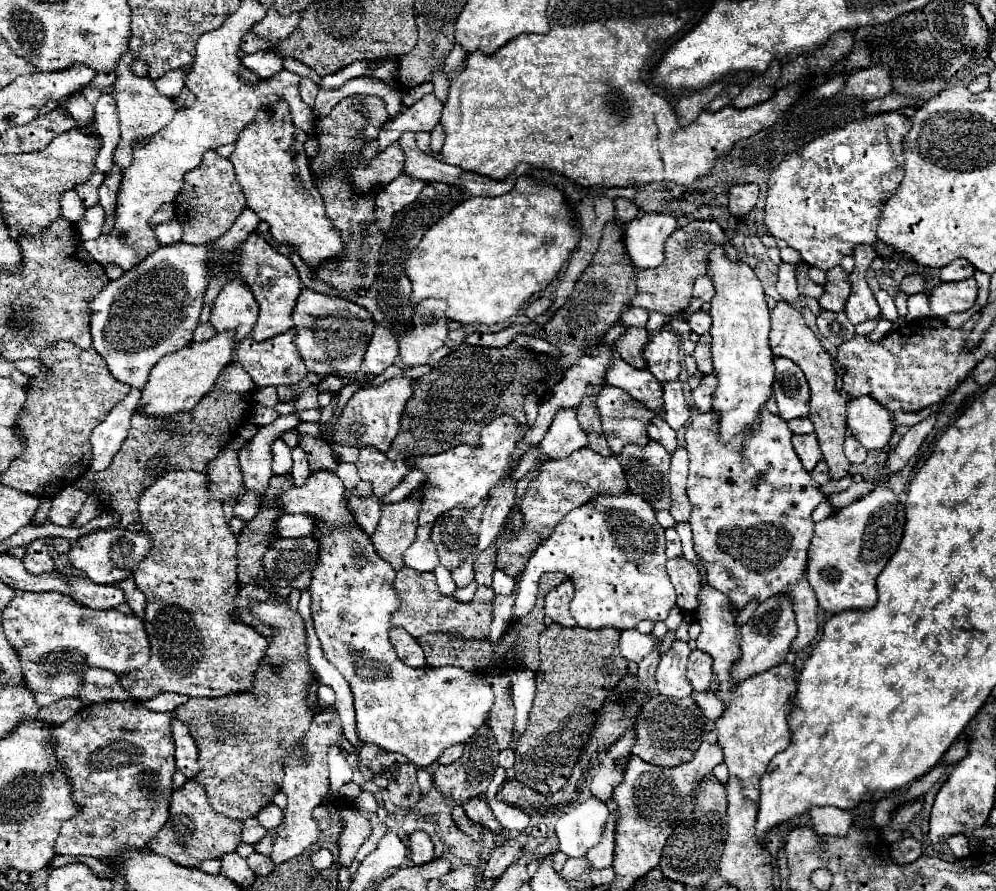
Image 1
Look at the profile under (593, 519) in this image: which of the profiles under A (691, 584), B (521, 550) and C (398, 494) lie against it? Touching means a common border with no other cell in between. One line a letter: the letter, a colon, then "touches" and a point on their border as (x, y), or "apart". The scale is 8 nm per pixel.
A: touches (671, 581)
B: touches (561, 519)
C: apart

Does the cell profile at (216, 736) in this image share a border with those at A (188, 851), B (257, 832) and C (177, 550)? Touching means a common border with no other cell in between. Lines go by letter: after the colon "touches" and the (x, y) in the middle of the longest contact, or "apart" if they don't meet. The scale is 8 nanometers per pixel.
A: touches (211, 805)
B: touches (248, 817)
C: touches (239, 690)

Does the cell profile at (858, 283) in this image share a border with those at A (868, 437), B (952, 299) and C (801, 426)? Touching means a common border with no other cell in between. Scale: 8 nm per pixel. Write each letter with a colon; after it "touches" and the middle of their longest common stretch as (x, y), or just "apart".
A: apart
B: apart
C: apart

